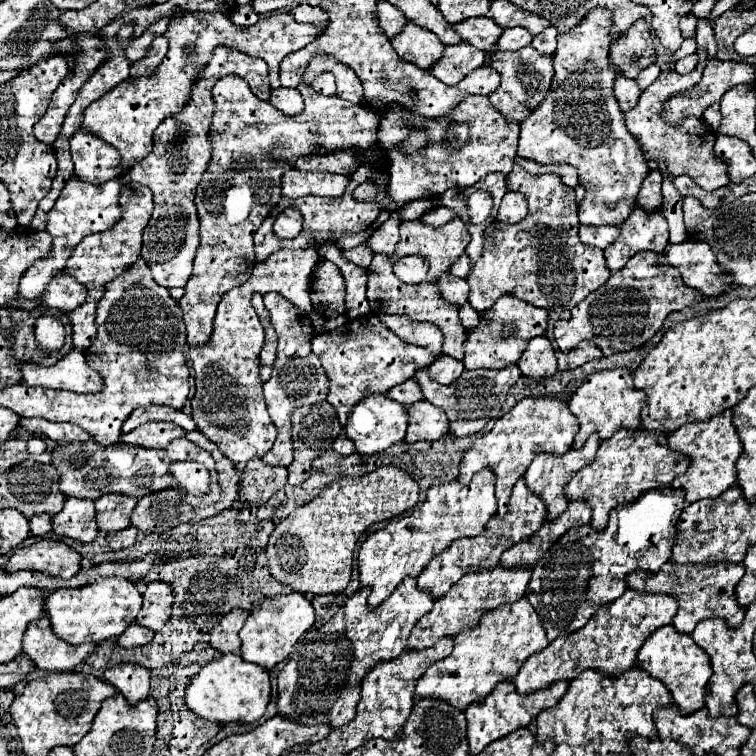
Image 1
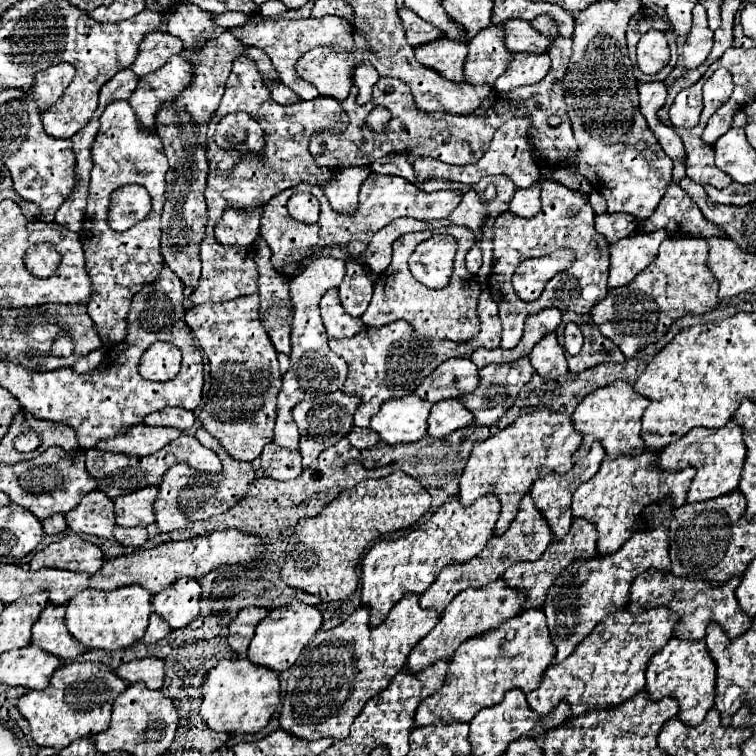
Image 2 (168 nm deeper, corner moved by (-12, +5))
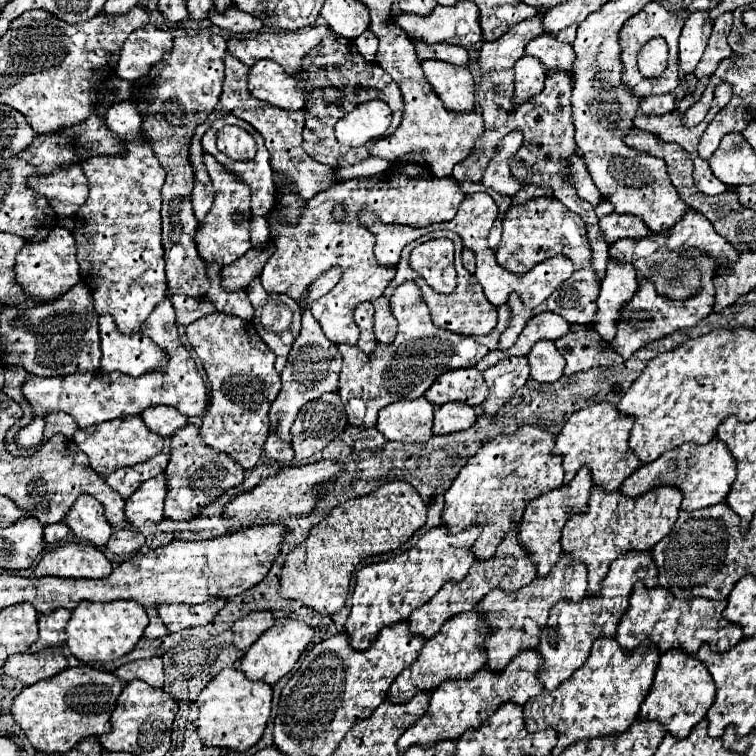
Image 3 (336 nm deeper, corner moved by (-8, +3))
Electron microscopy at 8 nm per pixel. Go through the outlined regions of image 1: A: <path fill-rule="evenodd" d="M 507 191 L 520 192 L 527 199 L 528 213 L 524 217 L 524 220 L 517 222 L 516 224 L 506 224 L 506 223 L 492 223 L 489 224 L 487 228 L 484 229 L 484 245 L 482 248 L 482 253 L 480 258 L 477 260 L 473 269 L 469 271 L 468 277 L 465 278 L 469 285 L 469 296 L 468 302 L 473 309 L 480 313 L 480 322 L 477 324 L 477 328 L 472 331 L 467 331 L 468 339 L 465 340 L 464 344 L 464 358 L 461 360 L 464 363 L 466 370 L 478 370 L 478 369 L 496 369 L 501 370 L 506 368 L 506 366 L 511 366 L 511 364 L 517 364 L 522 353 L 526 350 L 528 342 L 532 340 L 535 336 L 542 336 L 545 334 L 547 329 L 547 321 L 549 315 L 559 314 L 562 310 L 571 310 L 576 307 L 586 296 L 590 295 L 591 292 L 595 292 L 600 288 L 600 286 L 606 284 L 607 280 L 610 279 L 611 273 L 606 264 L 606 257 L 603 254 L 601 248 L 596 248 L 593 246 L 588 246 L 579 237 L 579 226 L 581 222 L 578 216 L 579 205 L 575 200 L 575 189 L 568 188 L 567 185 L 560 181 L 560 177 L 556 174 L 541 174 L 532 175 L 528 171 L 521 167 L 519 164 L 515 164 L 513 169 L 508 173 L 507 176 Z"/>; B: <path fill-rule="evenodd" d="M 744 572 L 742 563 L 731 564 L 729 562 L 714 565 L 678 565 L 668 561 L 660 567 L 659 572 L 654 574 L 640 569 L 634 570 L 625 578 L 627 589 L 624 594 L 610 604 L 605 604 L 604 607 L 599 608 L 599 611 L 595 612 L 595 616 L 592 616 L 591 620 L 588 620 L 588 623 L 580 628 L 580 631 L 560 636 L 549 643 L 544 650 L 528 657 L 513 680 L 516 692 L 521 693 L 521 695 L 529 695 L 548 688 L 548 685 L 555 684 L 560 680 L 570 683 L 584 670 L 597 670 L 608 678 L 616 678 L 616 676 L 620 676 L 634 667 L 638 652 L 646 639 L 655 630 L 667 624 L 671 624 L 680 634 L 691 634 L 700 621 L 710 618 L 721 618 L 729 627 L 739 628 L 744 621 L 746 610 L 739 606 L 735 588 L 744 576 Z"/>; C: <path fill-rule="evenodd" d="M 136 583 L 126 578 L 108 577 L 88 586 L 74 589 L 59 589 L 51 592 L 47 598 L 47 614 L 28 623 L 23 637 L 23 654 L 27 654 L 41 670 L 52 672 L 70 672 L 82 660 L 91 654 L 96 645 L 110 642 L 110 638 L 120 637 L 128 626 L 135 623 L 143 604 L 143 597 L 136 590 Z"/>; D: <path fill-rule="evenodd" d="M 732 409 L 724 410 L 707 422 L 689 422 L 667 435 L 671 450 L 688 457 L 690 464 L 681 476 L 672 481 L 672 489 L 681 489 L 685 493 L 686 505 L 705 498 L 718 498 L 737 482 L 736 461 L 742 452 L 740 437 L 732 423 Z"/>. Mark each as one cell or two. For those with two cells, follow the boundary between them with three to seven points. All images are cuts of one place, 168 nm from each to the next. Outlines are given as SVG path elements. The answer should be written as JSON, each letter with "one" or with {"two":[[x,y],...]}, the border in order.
{"A":{"two":[[480,313],[487,310],[502,295],[510,294],[524,302],[542,307],[551,314]]},"B":{"two":[[627,589],[631,588],[637,591],[671,595],[677,604],[671,623]]},"C":{"two":[[48,614],[51,630],[55,635],[69,643],[91,642],[95,645]]},"D":"one"}

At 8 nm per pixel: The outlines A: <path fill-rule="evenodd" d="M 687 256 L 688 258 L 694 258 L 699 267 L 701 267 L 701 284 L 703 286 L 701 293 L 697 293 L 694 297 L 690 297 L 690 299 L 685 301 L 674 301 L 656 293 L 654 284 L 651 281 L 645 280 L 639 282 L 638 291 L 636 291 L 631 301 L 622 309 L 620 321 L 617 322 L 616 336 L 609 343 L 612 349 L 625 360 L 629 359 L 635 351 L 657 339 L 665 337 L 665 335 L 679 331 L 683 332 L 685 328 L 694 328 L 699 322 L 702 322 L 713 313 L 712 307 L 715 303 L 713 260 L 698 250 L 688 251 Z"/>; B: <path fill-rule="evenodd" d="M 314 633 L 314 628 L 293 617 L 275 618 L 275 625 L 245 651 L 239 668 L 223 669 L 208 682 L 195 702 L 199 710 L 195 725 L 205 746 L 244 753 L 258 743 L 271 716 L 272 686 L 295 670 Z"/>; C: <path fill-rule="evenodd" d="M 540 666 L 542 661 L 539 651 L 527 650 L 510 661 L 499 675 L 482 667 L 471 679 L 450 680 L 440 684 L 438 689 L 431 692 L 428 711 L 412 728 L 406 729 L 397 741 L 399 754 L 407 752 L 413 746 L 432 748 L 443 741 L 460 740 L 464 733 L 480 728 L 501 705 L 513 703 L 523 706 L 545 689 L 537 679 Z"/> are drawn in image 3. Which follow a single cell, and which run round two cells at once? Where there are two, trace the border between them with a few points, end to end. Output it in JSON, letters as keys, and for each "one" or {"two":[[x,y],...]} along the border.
{"A":"one","B":{"two":[[238,669],[248,678],[262,680],[271,686]]},"C":"one"}

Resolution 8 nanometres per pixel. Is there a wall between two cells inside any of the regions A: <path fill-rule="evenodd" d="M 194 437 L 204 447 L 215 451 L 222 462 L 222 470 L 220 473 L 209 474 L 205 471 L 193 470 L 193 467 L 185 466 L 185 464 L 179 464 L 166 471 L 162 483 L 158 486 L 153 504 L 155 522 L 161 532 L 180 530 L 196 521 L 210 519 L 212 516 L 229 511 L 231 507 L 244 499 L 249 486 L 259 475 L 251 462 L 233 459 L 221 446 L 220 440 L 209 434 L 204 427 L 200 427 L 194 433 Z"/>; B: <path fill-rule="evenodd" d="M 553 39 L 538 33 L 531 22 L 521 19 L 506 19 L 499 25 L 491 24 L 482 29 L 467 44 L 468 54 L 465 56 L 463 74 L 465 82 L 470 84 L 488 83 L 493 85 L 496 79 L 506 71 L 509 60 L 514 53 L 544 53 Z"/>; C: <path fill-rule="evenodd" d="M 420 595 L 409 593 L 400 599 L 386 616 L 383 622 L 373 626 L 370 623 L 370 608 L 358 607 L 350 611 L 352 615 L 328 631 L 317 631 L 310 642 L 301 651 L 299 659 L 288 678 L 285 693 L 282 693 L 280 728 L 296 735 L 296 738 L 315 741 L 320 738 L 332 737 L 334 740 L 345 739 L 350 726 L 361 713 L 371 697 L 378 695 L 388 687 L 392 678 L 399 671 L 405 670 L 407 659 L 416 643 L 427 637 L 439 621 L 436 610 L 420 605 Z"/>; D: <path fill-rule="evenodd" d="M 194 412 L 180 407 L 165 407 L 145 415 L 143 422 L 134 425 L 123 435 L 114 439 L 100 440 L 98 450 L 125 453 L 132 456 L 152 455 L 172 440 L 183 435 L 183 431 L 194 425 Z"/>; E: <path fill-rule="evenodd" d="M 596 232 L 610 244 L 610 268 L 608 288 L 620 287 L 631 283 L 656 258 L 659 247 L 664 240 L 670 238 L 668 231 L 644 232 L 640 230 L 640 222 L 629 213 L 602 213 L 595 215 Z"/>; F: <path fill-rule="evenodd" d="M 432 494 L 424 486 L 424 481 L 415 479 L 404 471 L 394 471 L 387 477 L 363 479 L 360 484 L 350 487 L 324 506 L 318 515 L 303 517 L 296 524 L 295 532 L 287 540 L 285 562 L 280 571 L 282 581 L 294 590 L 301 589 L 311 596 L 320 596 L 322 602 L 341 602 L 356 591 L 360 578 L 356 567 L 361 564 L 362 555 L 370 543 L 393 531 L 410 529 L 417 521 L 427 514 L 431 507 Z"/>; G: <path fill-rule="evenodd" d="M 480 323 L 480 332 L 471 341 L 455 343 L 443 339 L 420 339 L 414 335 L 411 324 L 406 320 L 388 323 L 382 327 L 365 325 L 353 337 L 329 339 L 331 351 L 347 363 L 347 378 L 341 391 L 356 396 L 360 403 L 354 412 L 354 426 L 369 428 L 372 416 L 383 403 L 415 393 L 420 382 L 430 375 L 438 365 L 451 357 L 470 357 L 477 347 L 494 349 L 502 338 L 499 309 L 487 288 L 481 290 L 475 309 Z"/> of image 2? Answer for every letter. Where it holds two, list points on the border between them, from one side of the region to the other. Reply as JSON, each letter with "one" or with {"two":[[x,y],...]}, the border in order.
{"A":"one","B":{"two":[[501,24],[500,29],[503,32],[503,43],[512,54]]},"C":"one","D":{"two":[[142,422],[148,425],[174,426],[183,430]]},"E":{"two":[[639,229],[624,237],[610,244]]},"F":"one","G":"one"}

